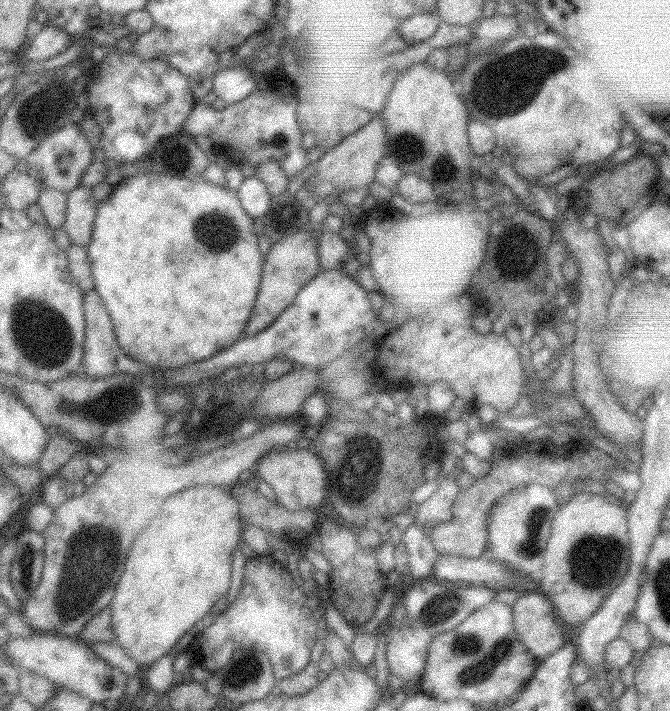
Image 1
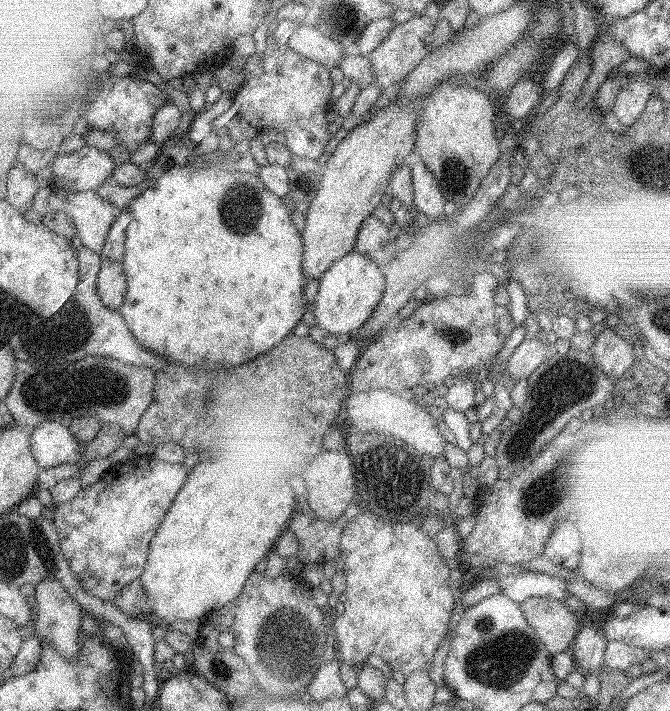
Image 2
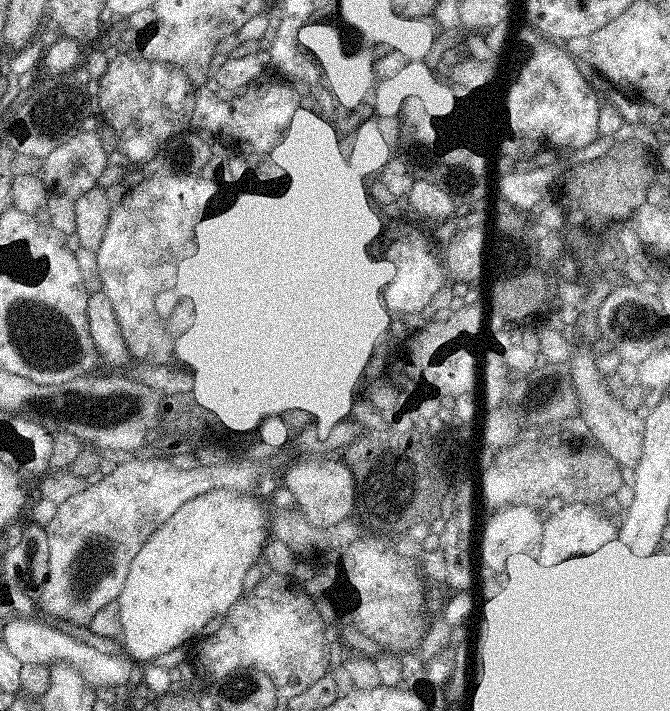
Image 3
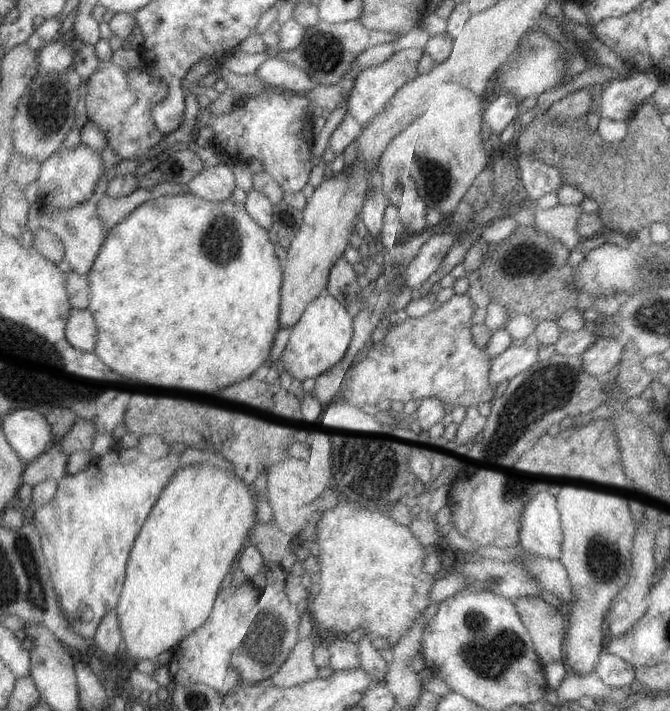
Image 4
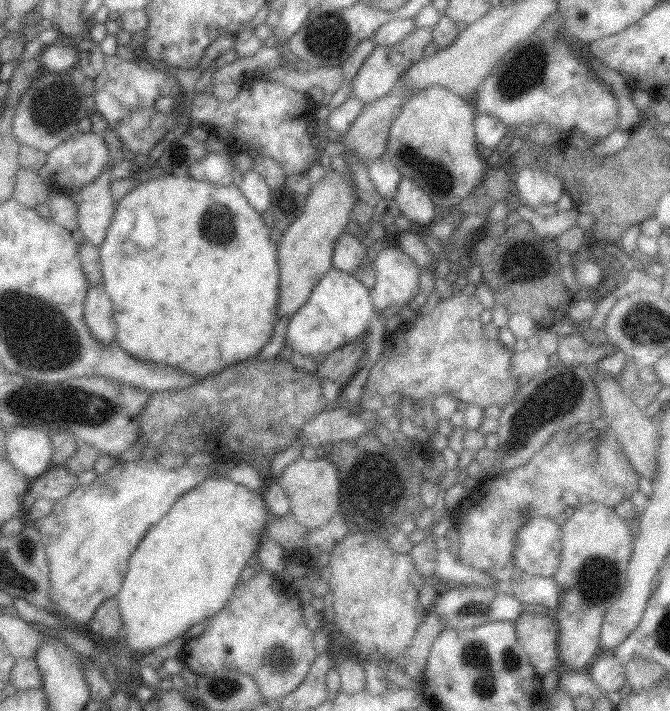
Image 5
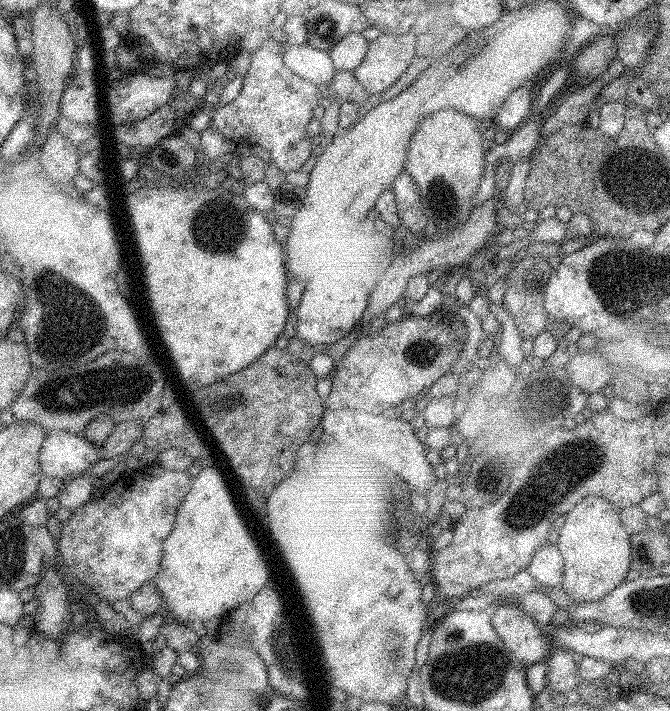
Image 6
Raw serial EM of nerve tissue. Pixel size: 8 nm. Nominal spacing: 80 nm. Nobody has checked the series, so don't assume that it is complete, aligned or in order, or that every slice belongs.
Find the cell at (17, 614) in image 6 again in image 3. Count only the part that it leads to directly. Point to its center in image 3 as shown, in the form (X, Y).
(31, 642)

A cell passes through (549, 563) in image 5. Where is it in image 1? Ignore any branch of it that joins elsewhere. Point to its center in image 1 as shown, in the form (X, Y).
(519, 522)

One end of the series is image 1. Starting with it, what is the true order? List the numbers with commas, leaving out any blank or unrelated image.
1, 3, 5, 4, 2, 6

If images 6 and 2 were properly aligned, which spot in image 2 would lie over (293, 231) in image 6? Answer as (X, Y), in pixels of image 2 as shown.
(315, 216)

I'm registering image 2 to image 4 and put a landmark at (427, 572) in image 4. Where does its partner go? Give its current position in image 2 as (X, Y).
(443, 589)

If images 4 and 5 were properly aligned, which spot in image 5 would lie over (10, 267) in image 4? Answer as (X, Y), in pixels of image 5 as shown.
(31, 232)

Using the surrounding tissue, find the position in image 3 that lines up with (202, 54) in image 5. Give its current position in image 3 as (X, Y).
(205, 54)

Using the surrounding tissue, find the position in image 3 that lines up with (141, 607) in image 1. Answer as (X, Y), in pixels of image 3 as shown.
(142, 609)

